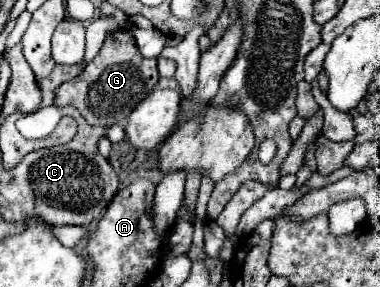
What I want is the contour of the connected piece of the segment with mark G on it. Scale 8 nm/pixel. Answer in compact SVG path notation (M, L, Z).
M118 30L104 42L98 56L86 66L80 76L70 82L62 82L56 88L54 104L74 106L82 118L90 122L90 126L110 128L112 124L126 122L130 112L154 90L158 78L156 58L144 58L136 48L134 38L128 32Z

